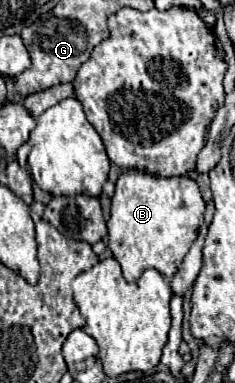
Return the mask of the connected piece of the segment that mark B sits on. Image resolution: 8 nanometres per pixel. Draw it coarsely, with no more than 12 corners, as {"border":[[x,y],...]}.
{"border":[[135,169],[111,199],[109,249],[133,283],[173,277],[203,223],[191,179]]}

